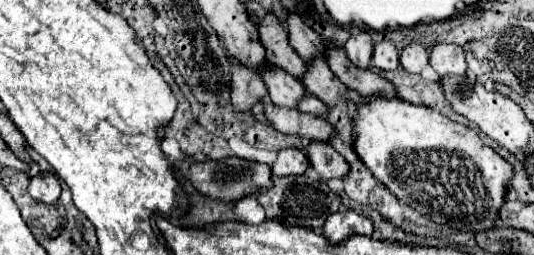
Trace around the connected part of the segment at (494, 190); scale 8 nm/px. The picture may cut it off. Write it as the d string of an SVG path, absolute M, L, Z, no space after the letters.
M367 97L365 103L357 105L353 135L355 151L375 179L379 179L397 199L407 201L419 213L431 215L435 223L459 231L485 231L493 225L495 217L499 219L499 209L505 203L505 187L513 177L513 167L485 145L473 129L451 121L437 109L415 105L401 97Z

